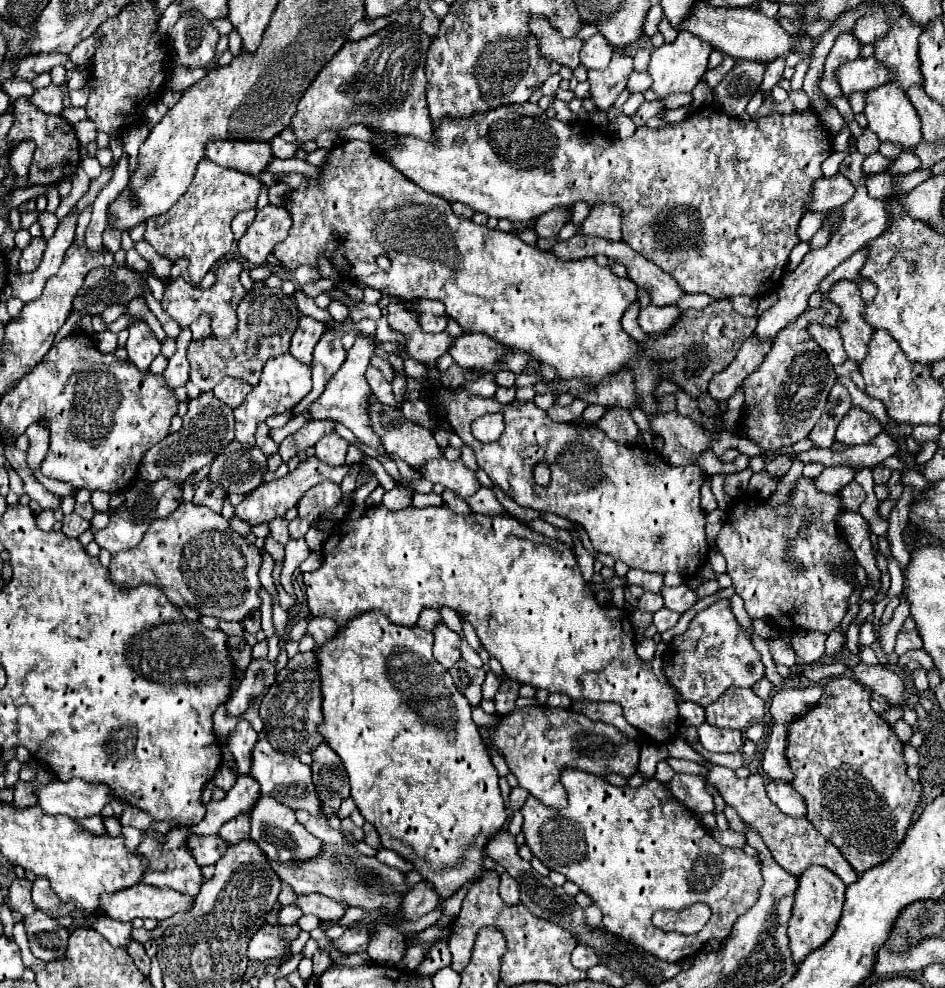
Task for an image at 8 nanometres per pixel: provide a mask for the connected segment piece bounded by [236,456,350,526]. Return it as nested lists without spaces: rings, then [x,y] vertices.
[[[316,456],[300,462],[300,466],[292,472],[288,472],[284,478],[278,478],[278,480],[272,480],[270,484],[264,484],[260,488],[256,488],[252,494],[246,496],[246,500],[242,504],[236,506],[236,516],[244,522],[248,522],[250,526],[256,526],[256,524],[264,524],[264,522],[270,522],[272,518],[276,516],[284,516],[288,508],[296,506],[300,502],[300,498],[304,496],[304,492],[308,488],[312,488],[314,484],[320,484],[324,480],[332,480],[336,484],[342,484],[344,476],[350,472],[350,466],[344,464],[344,466],[328,466],[324,462],[320,462]]]

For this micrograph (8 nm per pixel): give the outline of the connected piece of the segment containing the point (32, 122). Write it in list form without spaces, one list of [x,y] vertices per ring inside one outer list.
[[[20,98],[14,108],[16,108],[16,126],[12,126],[12,132],[8,134],[8,138],[12,138],[14,144],[24,140],[36,144],[34,160],[30,166],[30,182],[48,186],[72,176],[80,164],[80,152],[78,152],[80,144],[76,140],[72,124],[68,124],[66,118],[62,116],[40,114],[34,106],[28,106],[28,98]]]

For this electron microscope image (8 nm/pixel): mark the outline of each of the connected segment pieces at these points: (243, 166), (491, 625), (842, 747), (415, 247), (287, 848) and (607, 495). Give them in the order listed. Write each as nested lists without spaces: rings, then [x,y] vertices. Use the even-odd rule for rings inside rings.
[[[210,138],[204,156],[222,168],[252,176],[264,172],[266,164],[272,160],[268,142],[236,142],[222,138]]]
[[[370,506],[364,510],[364,514],[358,518],[358,520],[342,520],[338,522],[326,544],[324,544],[324,550],[322,550],[322,566],[314,572],[308,572],[304,574],[304,586],[306,586],[306,602],[308,602],[308,608],[310,608],[310,614],[314,616],[328,616],[332,618],[338,626],[344,626],[348,620],[356,618],[358,614],[362,612],[368,612],[368,610],[382,610],[394,624],[400,624],[400,626],[416,626],[418,622],[418,616],[422,612],[422,608],[452,608],[454,612],[458,612],[464,620],[468,620],[476,632],[478,632],[478,638],[482,642],[482,646],[488,650],[490,656],[494,656],[502,668],[504,668],[504,674],[508,678],[516,678],[518,682],[522,684],[532,684],[534,688],[538,690],[548,690],[548,692],[562,692],[566,696],[570,696],[572,700],[592,700],[592,702],[618,702],[624,710],[624,718],[638,730],[646,732],[650,739],[656,743],[669,743],[678,739],[678,704],[676,704],[676,698],[674,698],[674,690],[666,684],[666,682],[660,682],[654,672],[652,672],[652,666],[644,660],[638,658],[636,654],[636,646],[634,646],[634,632],[632,632],[632,624],[626,616],[624,610],[616,608],[616,606],[602,606],[596,602],[596,594],[586,586],[584,578],[582,578],[582,572],[576,564],[576,556],[574,552],[558,542],[558,540],[552,540],[552,538],[546,538],[534,530],[530,530],[528,524],[520,522],[520,520],[514,520],[510,518],[508,514],[498,514],[498,516],[488,516],[488,514],[468,514],[468,516],[462,516],[462,514],[456,514],[452,510],[448,510],[448,506],[428,506],[428,508],[414,508],[414,506],[408,506],[404,510],[398,510],[398,512],[392,512],[384,506]]]
[[[848,676],[830,678],[822,686],[820,702],[810,708],[802,718],[788,724],[788,744],[786,758],[794,780],[792,788],[806,802],[806,818],[814,828],[832,842],[850,866],[862,874],[886,860],[896,852],[896,846],[902,844],[910,824],[914,808],[920,802],[922,786],[906,774],[906,764],[902,758],[902,742],[894,730],[870,708],[870,690],[864,690],[860,682]]]
[[[352,140],[352,142],[342,142],[338,144],[336,148],[332,148],[326,156],[326,162],[318,168],[320,170],[320,176],[318,178],[306,178],[306,182],[302,186],[298,186],[296,190],[292,190],[288,202],[284,204],[284,208],[288,210],[288,214],[292,216],[292,228],[290,228],[290,234],[284,242],[276,244],[272,254],[278,258],[280,266],[288,272],[294,272],[298,266],[306,264],[306,266],[312,266],[318,270],[318,258],[324,256],[330,260],[332,268],[336,270],[338,276],[342,278],[350,278],[350,280],[356,280],[356,282],[362,282],[370,288],[376,288],[376,290],[382,290],[384,294],[392,294],[392,296],[398,296],[406,302],[412,302],[412,300],[440,300],[444,302],[446,306],[446,314],[456,320],[466,332],[484,332],[488,334],[490,338],[496,338],[498,342],[506,342],[506,346],[516,346],[518,350],[528,350],[538,362],[544,362],[544,364],[550,364],[552,368],[556,368],[558,376],[564,378],[564,380],[570,380],[570,378],[578,378],[578,380],[584,380],[584,382],[596,382],[596,378],[606,378],[608,374],[614,374],[614,372],[620,372],[624,368],[630,368],[634,370],[634,376],[636,376],[636,392],[640,394],[642,398],[642,404],[640,408],[652,416],[656,414],[658,410],[658,404],[654,400],[654,390],[656,390],[656,382],[658,382],[658,364],[656,362],[650,362],[648,358],[644,356],[638,356],[636,354],[636,342],[622,330],[622,324],[620,324],[620,318],[624,314],[624,310],[636,300],[636,288],[632,286],[632,282],[628,282],[628,278],[618,278],[608,266],[598,266],[594,258],[580,258],[580,260],[560,260],[558,256],[554,256],[552,252],[546,252],[546,250],[540,250],[538,246],[530,246],[526,242],[522,242],[516,234],[506,234],[502,230],[490,230],[488,226],[478,226],[474,224],[472,220],[466,220],[466,218],[460,218],[452,212],[450,204],[446,200],[442,200],[440,196],[436,194],[428,194],[426,190],[422,190],[420,186],[408,182],[398,170],[394,170],[376,150],[370,142],[360,142],[360,140]],[[378,256],[388,256],[390,260],[390,268],[388,270],[382,270],[378,264],[376,264],[376,258]]]
[[[260,796],[256,800],[256,804],[250,810],[250,818],[252,818],[252,836],[250,838],[260,846],[260,850],[268,858],[280,858],[280,862],[288,862],[292,858],[314,858],[324,848],[322,840],[318,840],[302,824],[298,824],[292,808],[280,804],[278,800],[274,800],[270,796]]]
[[[438,388],[438,392],[430,398],[432,408],[438,418],[446,420],[452,430],[462,438],[466,446],[470,446],[476,454],[478,466],[490,476],[494,486],[500,486],[516,504],[524,508],[532,508],[538,512],[552,512],[562,516],[574,524],[580,524],[588,536],[596,552],[608,554],[614,560],[626,562],[630,568],[638,568],[644,572],[666,574],[674,572],[682,578],[692,578],[698,568],[706,560],[706,514],[700,508],[698,490],[702,486],[704,474],[700,466],[668,466],[664,458],[652,454],[650,450],[642,450],[638,446],[624,446],[610,440],[604,430],[596,426],[576,426],[576,424],[560,424],[552,422],[546,410],[540,410],[534,402],[510,402],[500,404],[496,398],[482,398],[470,394],[468,390],[446,390]],[[484,414],[504,414],[504,432],[496,442],[482,444],[472,432],[470,424]],[[538,460],[546,460],[550,466],[550,486],[542,488],[534,482],[534,466]]]

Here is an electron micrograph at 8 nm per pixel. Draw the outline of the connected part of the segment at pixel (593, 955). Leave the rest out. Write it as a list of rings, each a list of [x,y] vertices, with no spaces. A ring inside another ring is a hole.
[[[580,944],[580,946],[576,946],[576,950],[572,952],[572,964],[574,964],[576,968],[580,968],[580,970],[588,970],[588,968],[600,964],[600,954],[598,954],[594,948]]]

